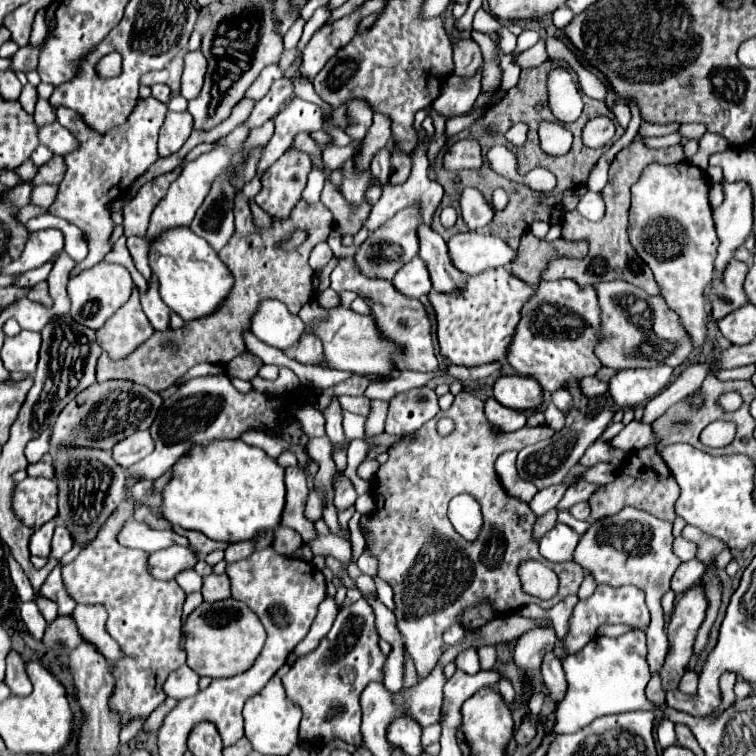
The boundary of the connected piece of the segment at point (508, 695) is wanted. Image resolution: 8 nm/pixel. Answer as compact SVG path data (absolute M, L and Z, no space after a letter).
M503 678L497 684L497 689L500 695L502 696L502 698L504 699L504 701L510 707L512 703L514 703L514 699L516 696L516 693L512 684L506 678Z

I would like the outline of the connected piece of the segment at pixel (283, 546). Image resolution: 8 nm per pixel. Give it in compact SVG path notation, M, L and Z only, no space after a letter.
M276 528L274 530L274 544L272 548L278 552L278 554L286 554L286 556L292 556L292 552L296 548L300 548L302 544L302 536L298 536L298 532L294 532L292 528Z

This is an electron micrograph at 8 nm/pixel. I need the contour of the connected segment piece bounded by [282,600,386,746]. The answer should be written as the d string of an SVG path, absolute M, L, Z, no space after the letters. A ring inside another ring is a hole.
M358 600L350 606L342 606L330 632L322 638L320 646L304 658L298 658L288 674L282 678L288 700L302 708L300 722L300 740L322 746L332 738L340 738L348 744L360 746L360 694L370 682L384 680L384 662L386 656L378 646L378 632L374 624L374 610L366 600ZM342 708L342 712L336 712ZM334 710L330 722L324 720L326 712Z

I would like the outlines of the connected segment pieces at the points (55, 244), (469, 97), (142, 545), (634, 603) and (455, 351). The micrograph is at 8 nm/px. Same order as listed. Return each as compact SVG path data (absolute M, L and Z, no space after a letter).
M58 228L30 232L20 258L10 262L6 268L2 268L2 274L18 276L24 274L26 270L38 268L50 258L54 258L62 248L64 248L64 234Z
M478 68L478 76L470 76L470 80L462 80L460 76L450 76L442 84L440 96L434 100L434 108L444 116L462 116L468 112L480 94L482 88L482 68Z
M130 518L124 528L118 534L118 542L128 546L128 548L138 548L144 552L154 552L154 550L162 550L168 546L188 546L184 536L178 536L174 530L152 530L150 526L136 522L134 518Z
M608 584L596 586L590 598L578 600L578 604L574 606L574 612L568 622L568 632L554 646L554 654L562 658L570 656L572 652L580 652L580 648L592 640L592 636L602 624L630 624L634 628L646 628L650 624L650 612L644 600L644 592L638 586L622 586L622 588L610 588Z
M490 268L466 280L462 288L450 294L430 292L428 300L436 312L436 334L440 354L452 364L480 366L506 356L506 348L520 320L522 304L534 294L534 288L512 276L506 268Z

